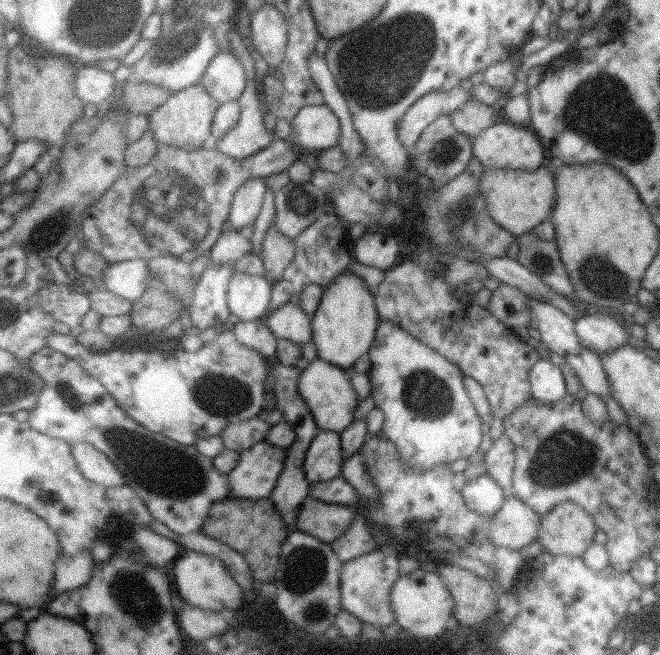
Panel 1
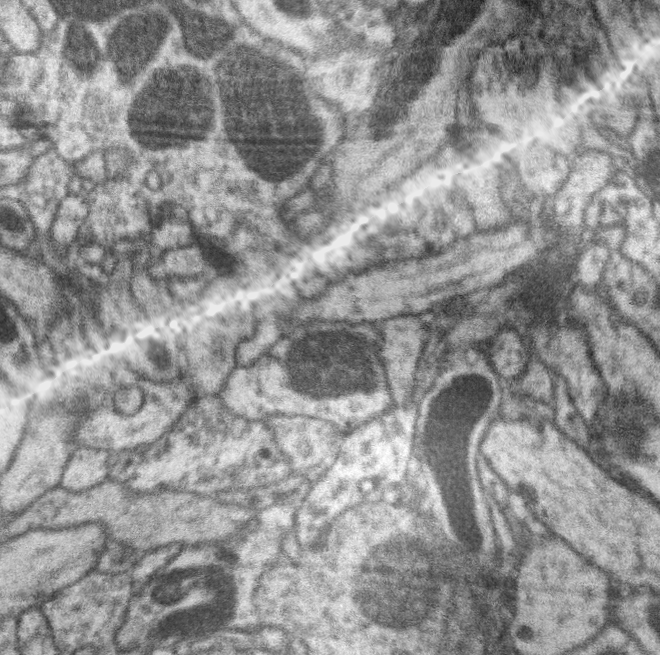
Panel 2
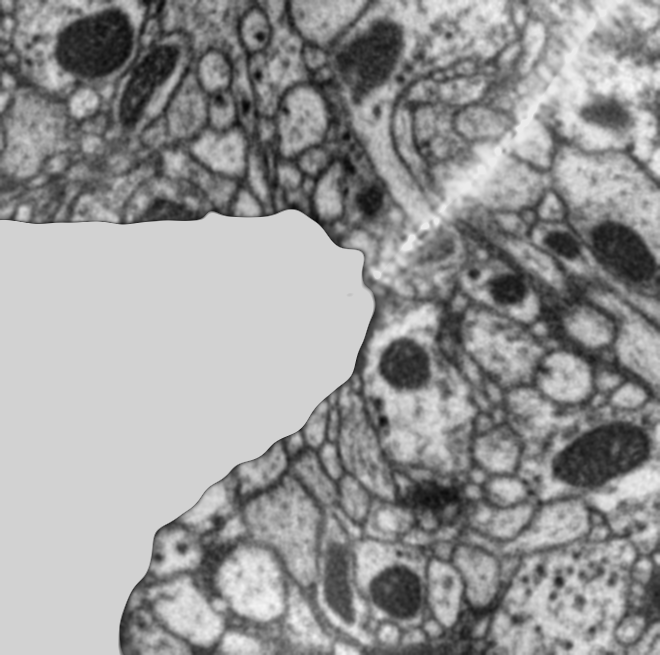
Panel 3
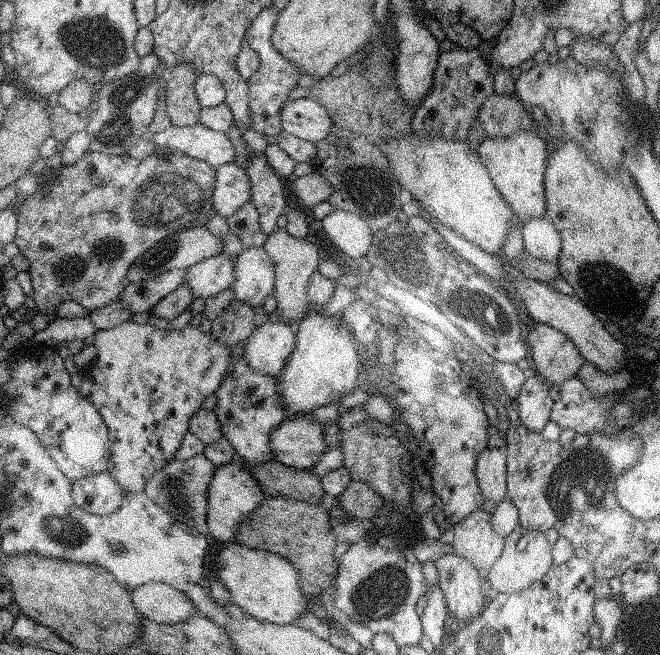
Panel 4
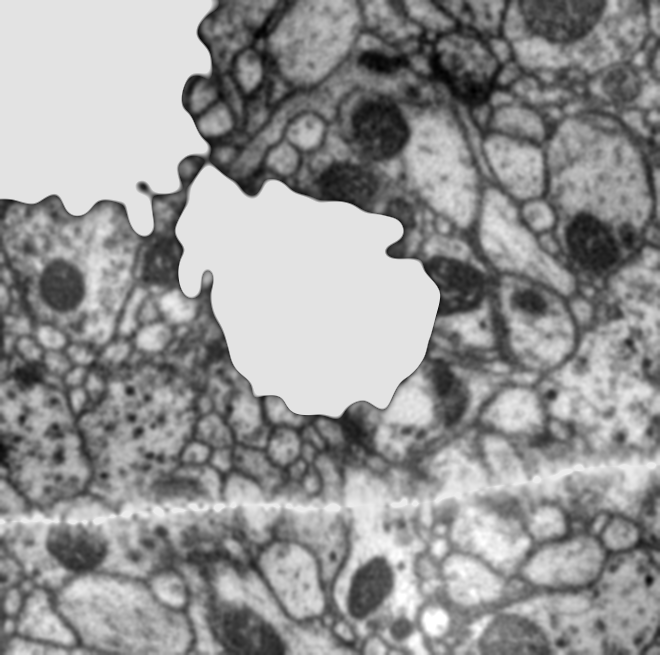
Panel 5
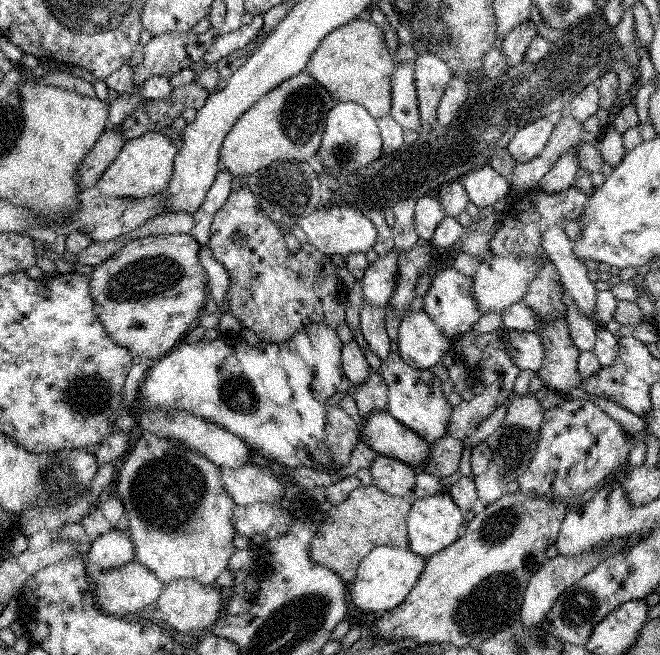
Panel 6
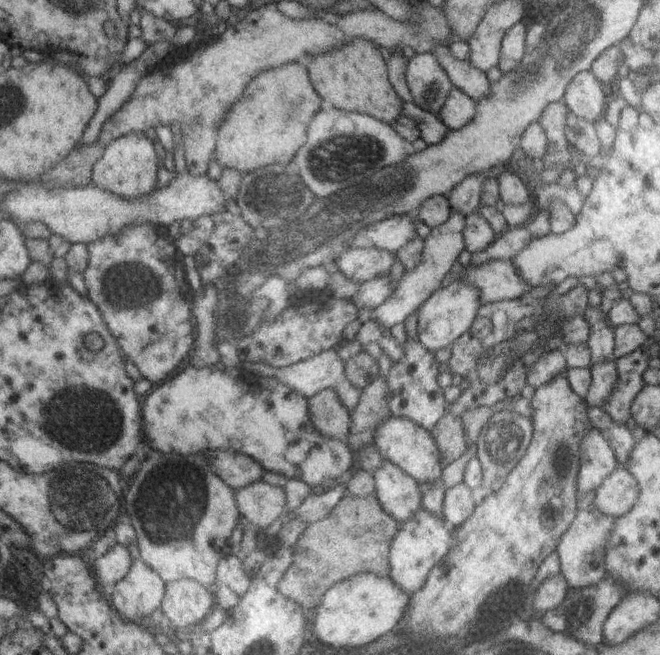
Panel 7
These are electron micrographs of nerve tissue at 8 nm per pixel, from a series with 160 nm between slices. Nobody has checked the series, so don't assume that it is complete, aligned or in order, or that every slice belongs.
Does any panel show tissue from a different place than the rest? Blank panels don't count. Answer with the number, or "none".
2

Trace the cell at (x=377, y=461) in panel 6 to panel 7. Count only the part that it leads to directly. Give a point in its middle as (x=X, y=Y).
(x=400, y=498)

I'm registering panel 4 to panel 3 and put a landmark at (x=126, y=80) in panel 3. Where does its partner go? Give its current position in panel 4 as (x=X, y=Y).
(x=122, y=77)

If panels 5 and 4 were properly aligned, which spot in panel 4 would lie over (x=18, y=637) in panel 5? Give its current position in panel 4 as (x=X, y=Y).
(x=1, y=643)

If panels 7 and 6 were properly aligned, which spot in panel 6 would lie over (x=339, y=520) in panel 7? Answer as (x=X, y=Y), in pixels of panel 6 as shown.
(x=354, y=509)

